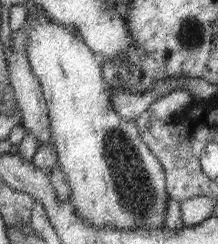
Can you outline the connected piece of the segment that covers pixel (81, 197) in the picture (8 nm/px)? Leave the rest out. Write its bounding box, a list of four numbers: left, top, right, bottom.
[26,16,172,228]

